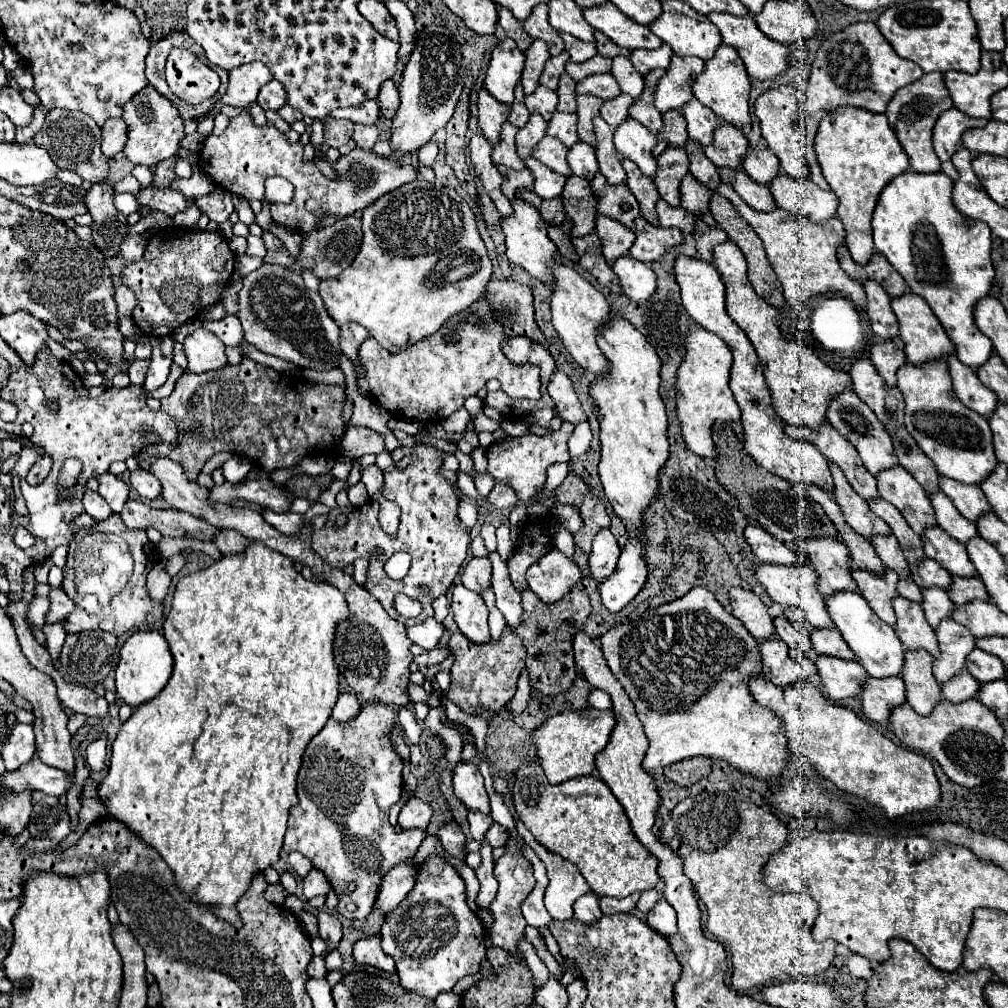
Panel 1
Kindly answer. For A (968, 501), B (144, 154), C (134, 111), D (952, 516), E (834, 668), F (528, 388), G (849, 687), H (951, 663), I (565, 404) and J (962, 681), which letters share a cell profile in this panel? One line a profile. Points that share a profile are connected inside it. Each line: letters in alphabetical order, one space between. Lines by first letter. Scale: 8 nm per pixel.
A
B C
D
E G
F
H
I
J

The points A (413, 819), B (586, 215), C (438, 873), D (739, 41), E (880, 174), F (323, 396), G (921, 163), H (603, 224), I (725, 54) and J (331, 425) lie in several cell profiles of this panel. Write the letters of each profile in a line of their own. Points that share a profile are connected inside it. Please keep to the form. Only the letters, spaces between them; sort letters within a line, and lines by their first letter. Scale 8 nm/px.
A
B
C
D
E
F J
G
H
I

